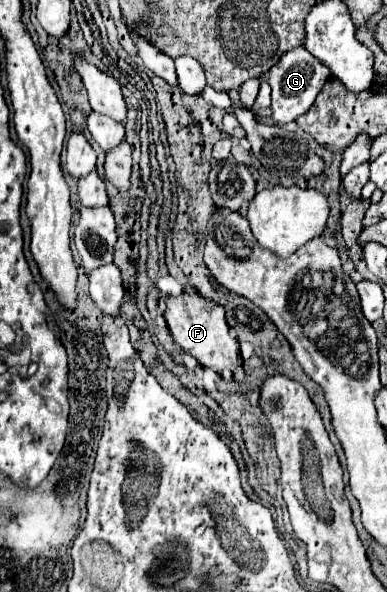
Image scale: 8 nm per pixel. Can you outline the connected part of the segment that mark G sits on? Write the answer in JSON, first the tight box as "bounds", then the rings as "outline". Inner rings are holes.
{"bounds":[269,47,331,123],"outline":[[[297,47],[297,51],[289,51],[285,53],[277,67],[273,67],[269,71],[269,85],[273,87],[271,93],[271,119],[275,123],[291,123],[295,121],[299,115],[303,115],[315,101],[315,97],[319,95],[321,87],[331,79],[329,75],[329,67],[321,67],[321,63],[317,63],[317,59],[313,59],[313,55],[309,55],[309,51],[305,51],[305,47]]]}

